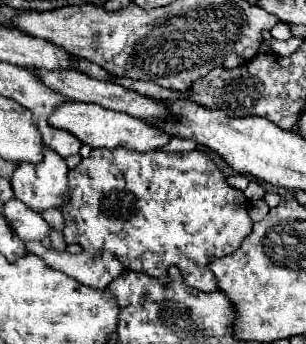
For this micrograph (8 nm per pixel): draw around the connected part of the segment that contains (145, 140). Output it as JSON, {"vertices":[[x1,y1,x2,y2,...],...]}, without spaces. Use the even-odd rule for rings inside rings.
{"vertices":[[62,102,48,118,48,124,52,128,60,128,70,132,72,136,76,136,82,144,88,144,90,148,130,148,136,152,148,152,148,150,156,150,164,144,170,142,170,136,150,124,146,124,144,120,132,118,128,114,120,114,114,110,106,110,102,106,96,104,84,104,84,102]]}

